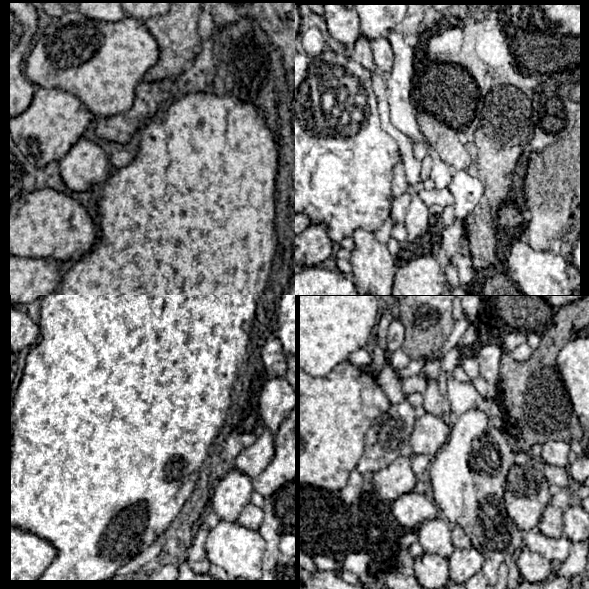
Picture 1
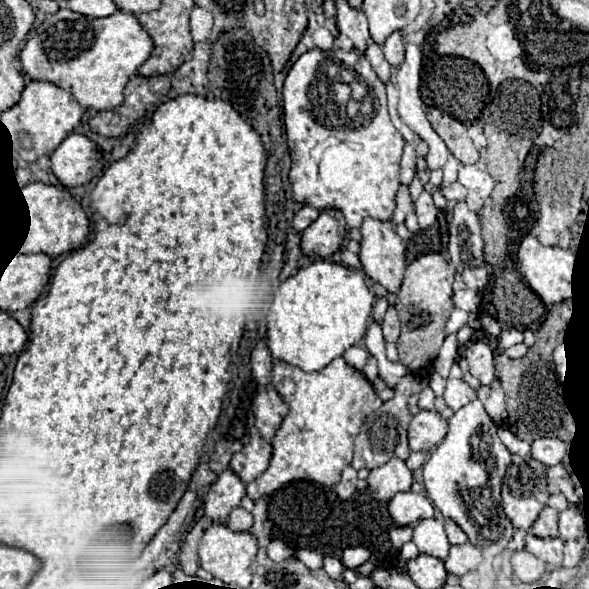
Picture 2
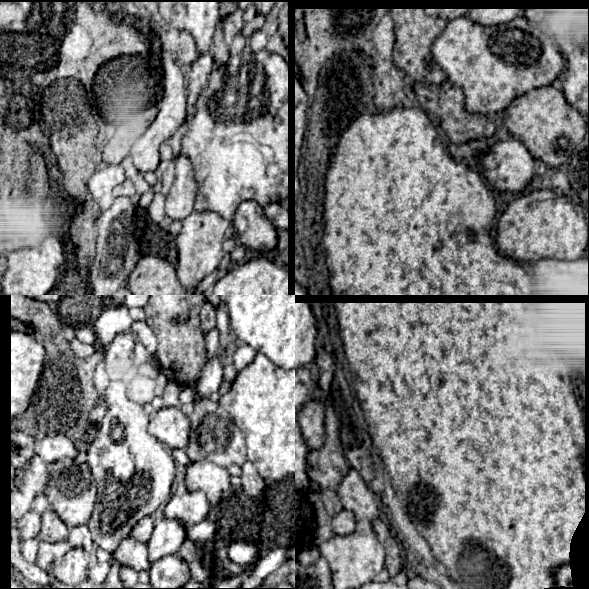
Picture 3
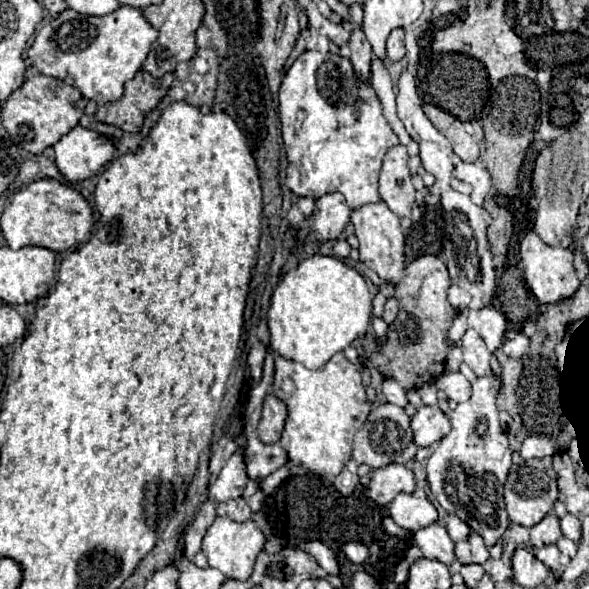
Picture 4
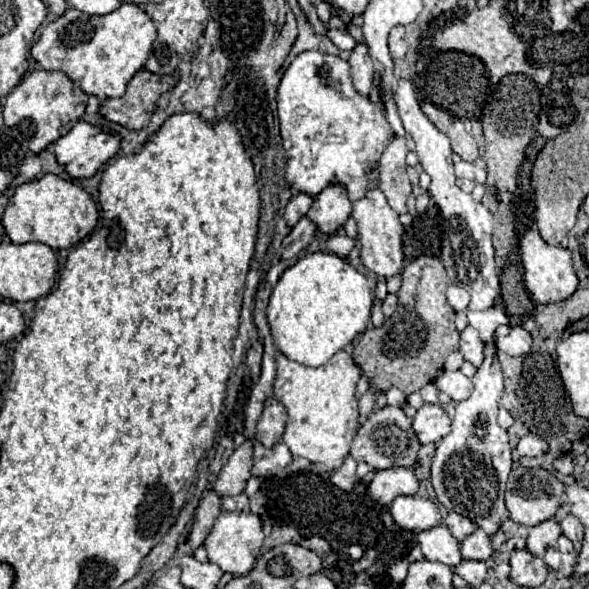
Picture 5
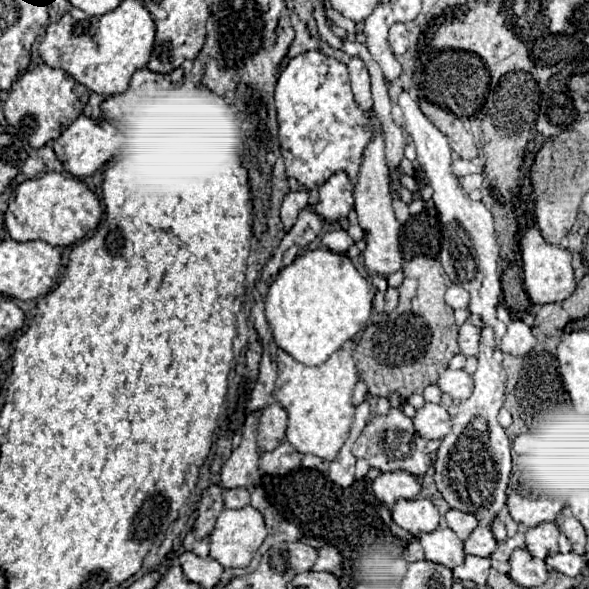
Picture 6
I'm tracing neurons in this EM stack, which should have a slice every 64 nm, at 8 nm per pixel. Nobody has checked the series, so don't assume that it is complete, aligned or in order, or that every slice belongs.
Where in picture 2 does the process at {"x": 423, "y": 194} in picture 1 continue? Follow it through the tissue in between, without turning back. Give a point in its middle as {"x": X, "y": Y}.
{"x": 455, "y": 192}

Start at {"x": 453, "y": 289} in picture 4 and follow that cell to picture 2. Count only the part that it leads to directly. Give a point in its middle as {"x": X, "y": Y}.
{"x": 467, "y": 300}

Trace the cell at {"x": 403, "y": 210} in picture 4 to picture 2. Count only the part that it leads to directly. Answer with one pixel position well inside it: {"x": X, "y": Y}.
{"x": 403, "y": 206}

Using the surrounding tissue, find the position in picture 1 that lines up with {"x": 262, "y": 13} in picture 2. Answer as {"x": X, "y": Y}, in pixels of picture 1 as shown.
{"x": 271, "y": 16}

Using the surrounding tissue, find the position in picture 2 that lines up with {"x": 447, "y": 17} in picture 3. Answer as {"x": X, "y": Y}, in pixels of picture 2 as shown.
{"x": 139, "y": 8}

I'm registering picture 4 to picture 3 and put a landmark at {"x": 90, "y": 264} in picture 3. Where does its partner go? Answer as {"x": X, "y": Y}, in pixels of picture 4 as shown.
{"x": 491, "y": 263}

